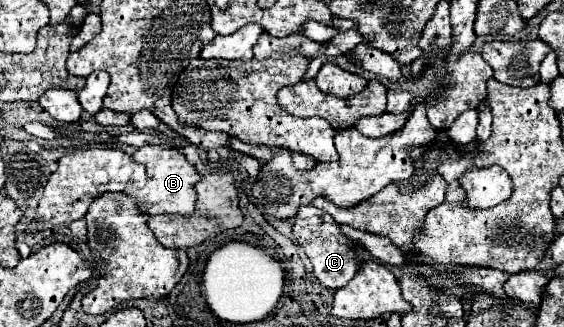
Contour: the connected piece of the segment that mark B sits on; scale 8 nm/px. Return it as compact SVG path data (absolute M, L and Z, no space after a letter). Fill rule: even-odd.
M144 144L142 148L138 148L132 154L134 162L144 164L148 170L148 190L142 188L132 188L128 190L128 194L132 198L138 200L138 208L148 214L148 216L156 216L156 214L190 214L194 210L196 204L196 192L194 192L194 184L200 180L200 174L196 172L196 168L184 158L184 154L180 154L174 148L158 148L158 146L150 146Z

